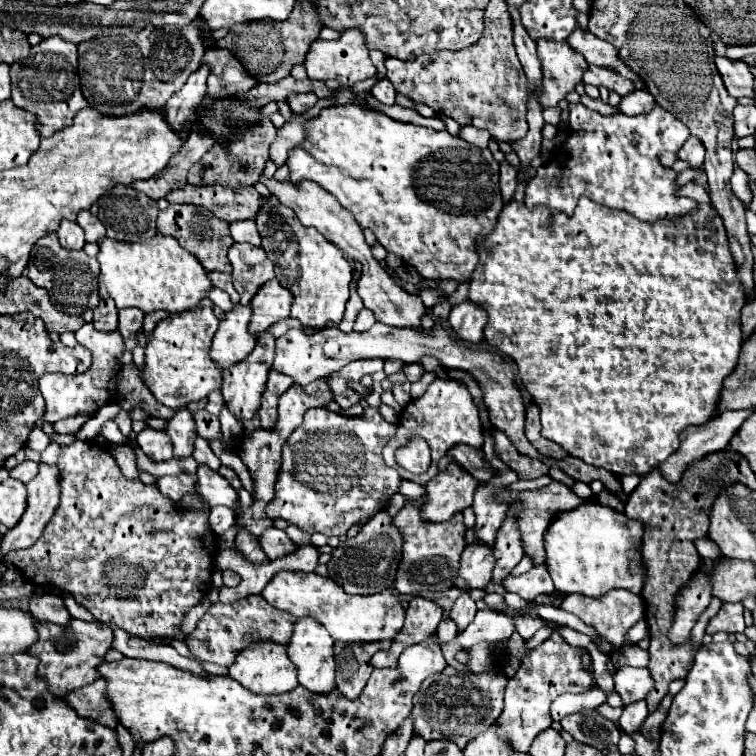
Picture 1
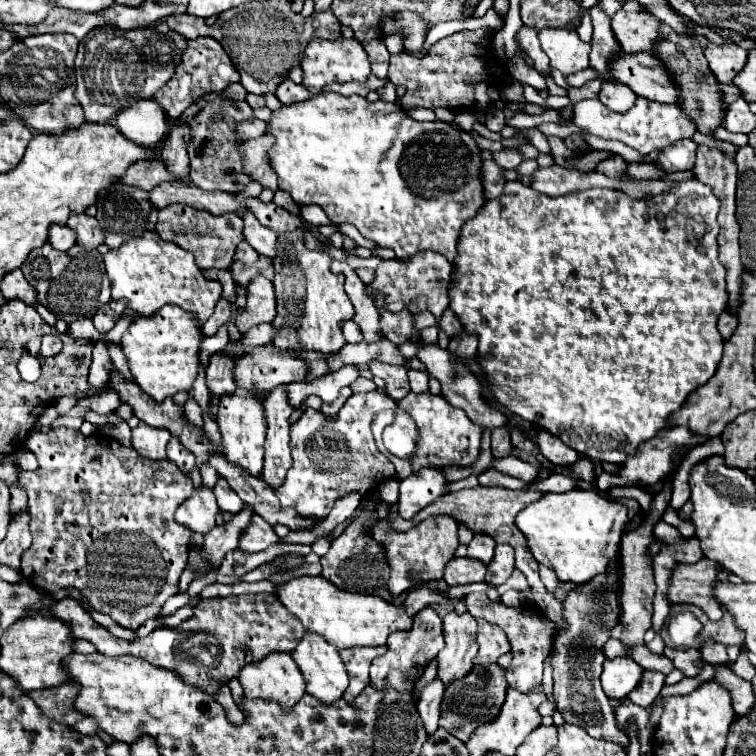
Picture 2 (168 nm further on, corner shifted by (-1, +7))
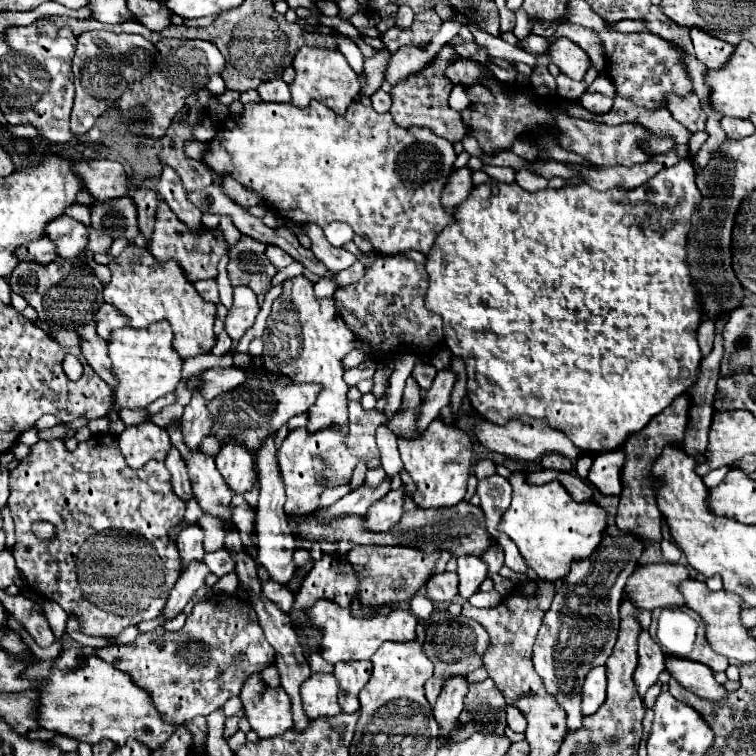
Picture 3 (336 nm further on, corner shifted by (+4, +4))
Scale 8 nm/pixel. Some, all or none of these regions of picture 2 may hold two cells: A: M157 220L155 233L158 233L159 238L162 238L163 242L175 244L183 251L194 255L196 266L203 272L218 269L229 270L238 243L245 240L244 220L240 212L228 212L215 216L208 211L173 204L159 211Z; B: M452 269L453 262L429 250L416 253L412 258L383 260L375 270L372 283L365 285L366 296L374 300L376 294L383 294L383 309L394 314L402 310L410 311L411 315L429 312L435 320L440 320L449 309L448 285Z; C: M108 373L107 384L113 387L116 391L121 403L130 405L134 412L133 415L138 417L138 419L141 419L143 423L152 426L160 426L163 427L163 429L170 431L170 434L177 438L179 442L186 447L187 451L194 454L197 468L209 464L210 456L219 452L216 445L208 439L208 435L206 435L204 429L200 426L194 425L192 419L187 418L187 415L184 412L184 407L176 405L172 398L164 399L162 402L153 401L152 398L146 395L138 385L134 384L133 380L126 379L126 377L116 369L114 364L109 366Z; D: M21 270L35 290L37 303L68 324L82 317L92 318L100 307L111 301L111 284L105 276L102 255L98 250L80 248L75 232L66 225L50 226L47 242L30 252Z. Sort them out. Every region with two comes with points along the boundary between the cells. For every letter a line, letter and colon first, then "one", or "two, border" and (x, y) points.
A: one
B: one
C: one
D: two, border (46, 242), (56, 250), (62, 251), (75, 244)

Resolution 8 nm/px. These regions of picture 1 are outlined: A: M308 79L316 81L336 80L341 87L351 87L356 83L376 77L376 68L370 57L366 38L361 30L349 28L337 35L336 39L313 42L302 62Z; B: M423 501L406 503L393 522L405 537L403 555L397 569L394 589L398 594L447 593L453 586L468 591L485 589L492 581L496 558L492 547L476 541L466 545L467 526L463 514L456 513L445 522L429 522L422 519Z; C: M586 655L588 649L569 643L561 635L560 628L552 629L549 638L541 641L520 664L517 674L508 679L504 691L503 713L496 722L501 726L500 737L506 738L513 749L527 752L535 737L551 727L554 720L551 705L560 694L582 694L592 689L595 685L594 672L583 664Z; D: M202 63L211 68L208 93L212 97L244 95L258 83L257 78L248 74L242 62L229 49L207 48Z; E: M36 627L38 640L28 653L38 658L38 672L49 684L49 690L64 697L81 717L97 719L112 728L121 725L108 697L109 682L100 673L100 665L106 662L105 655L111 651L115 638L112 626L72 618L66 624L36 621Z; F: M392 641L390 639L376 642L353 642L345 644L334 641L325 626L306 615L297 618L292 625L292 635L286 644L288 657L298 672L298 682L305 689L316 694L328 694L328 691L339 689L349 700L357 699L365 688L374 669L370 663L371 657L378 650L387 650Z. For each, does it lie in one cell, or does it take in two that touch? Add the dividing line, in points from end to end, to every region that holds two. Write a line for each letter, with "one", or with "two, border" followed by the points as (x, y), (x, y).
A: one
B: two, border (466, 545), (460, 555), (454, 585)
C: one
D: one
E: two, border (100, 677), (87, 685), (73, 689), (63, 696)
F: two, border (334, 641), (334, 681), (336, 686)

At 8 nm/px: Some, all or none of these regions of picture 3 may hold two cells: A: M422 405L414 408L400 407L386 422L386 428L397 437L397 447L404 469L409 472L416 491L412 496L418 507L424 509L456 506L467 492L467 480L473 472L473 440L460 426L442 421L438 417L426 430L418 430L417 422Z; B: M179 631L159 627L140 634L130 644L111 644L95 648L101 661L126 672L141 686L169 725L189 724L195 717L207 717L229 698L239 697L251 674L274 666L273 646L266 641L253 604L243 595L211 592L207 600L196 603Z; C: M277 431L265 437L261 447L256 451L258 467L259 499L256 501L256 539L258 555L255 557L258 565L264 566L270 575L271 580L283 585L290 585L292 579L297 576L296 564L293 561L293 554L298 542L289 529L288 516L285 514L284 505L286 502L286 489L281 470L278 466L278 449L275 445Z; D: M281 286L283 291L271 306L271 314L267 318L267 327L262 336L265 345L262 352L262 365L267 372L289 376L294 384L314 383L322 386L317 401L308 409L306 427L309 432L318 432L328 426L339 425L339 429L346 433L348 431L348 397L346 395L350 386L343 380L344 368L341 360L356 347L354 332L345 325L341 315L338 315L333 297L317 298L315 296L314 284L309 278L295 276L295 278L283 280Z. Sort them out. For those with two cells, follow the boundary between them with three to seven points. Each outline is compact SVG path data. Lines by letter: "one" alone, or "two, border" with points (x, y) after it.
A: one
B: one
C: one
D: one

